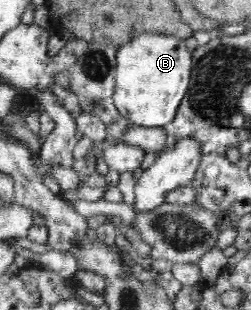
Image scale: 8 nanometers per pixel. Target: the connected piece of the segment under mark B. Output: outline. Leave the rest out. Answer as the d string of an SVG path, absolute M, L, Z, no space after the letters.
M141 33L130 39L117 52L115 106L134 125L164 127L173 122L189 88L192 72L192 53L185 41L163 33Z

